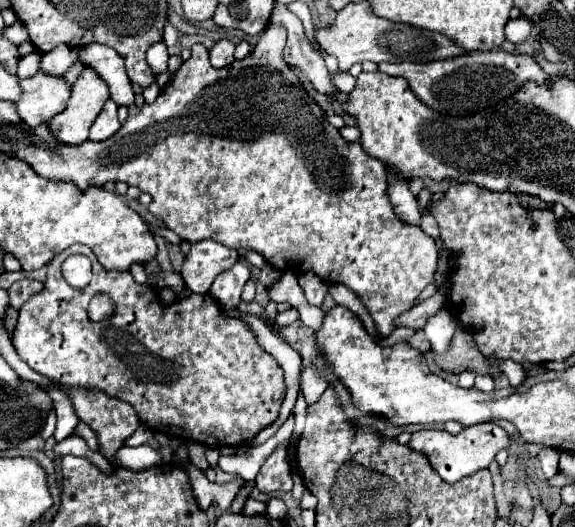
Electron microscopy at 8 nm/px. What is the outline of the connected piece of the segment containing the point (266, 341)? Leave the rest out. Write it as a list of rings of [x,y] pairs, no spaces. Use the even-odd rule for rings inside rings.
[[[240,313],[240,321],[250,327],[250,331],[254,333],[258,345],[276,357],[276,361],[284,369],[284,381],[286,381],[286,397],[284,397],[280,415],[278,415],[278,419],[273,424],[260,431],[251,441],[253,446],[257,446],[262,445],[262,443],[272,437],[288,419],[288,415],[292,413],[294,403],[296,403],[296,395],[298,395],[298,387],[300,387],[298,385],[298,377],[300,377],[298,373],[300,373],[302,359],[288,343],[284,343],[282,339],[272,335],[270,329],[258,317],[250,315],[250,313]]]

